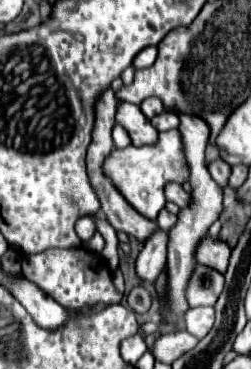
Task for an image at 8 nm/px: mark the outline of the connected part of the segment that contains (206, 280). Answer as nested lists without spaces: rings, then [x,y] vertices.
[[[198,265],[188,283],[186,297],[188,297],[190,307],[214,305],[222,293],[222,289],[224,289],[224,277],[216,269]]]

